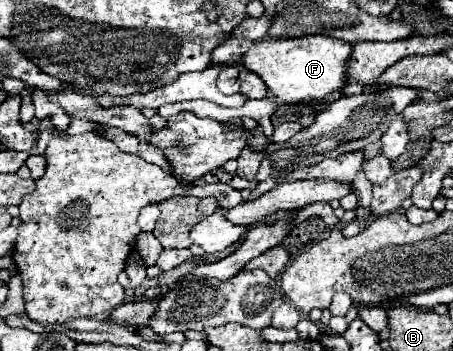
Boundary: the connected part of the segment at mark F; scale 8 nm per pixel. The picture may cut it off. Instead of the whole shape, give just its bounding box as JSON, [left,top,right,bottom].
[211,34,353,104]

